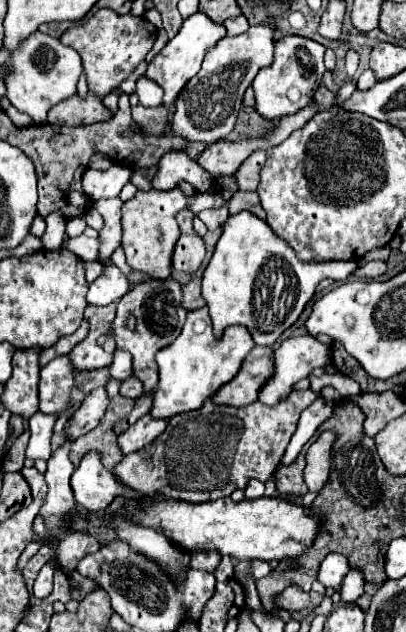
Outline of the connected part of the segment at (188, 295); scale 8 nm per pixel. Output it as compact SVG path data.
M193 277L189 283L183 285L183 307L187 307L187 311L195 311L203 305L205 301L201 297L201 279Z

